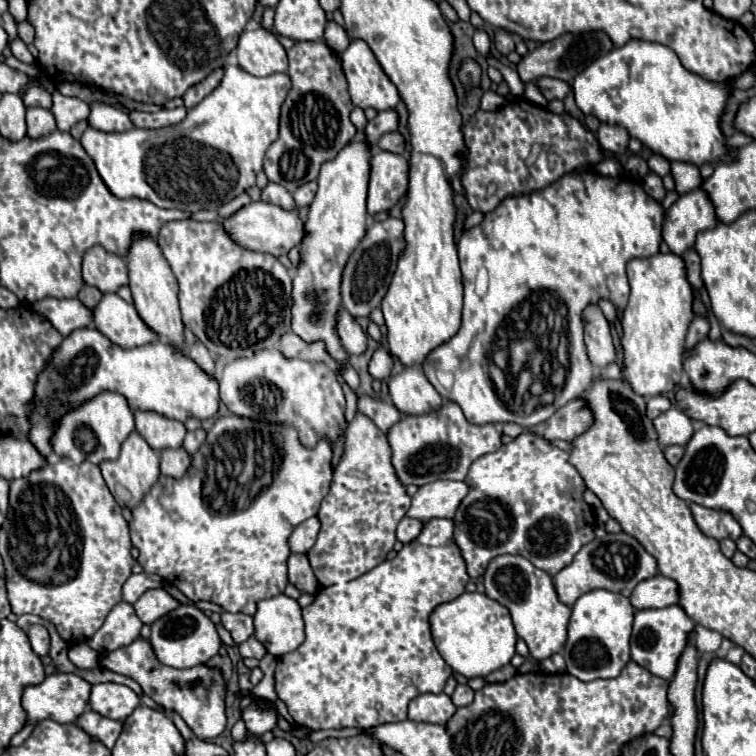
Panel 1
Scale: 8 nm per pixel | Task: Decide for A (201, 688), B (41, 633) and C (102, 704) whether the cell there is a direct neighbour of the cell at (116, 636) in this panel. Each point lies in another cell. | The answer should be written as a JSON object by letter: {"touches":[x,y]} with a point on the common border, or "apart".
{"A":{"touches":[120,647]},"B":"apart","C":"apart"}

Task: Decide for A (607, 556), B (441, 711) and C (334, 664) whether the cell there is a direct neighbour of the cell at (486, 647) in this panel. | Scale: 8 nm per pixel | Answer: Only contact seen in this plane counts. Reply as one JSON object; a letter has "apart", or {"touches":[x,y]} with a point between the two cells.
{"A":"apart","B":"apart","C":{"touches":[432,634]}}

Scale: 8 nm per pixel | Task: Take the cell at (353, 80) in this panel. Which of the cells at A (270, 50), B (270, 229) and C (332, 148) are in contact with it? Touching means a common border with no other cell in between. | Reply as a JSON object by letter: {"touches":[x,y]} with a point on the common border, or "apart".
{"A":"apart","B":"apart","C":{"touches":[346,81]}}

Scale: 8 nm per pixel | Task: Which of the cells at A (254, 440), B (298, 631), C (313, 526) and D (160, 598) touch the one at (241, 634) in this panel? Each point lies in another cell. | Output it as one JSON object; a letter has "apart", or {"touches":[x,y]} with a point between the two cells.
{"A":{"touches":[238,612]},"B":{"touches":[253,625]},"C":"apart","D":"apart"}

